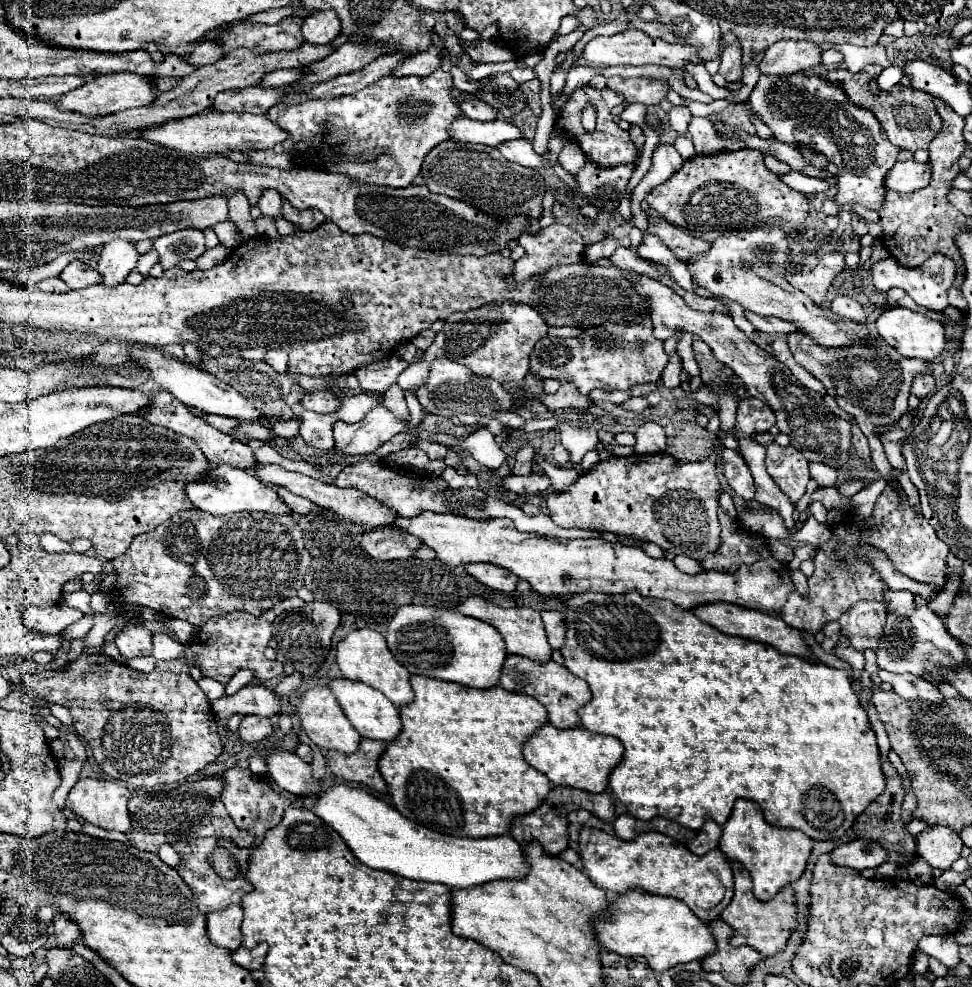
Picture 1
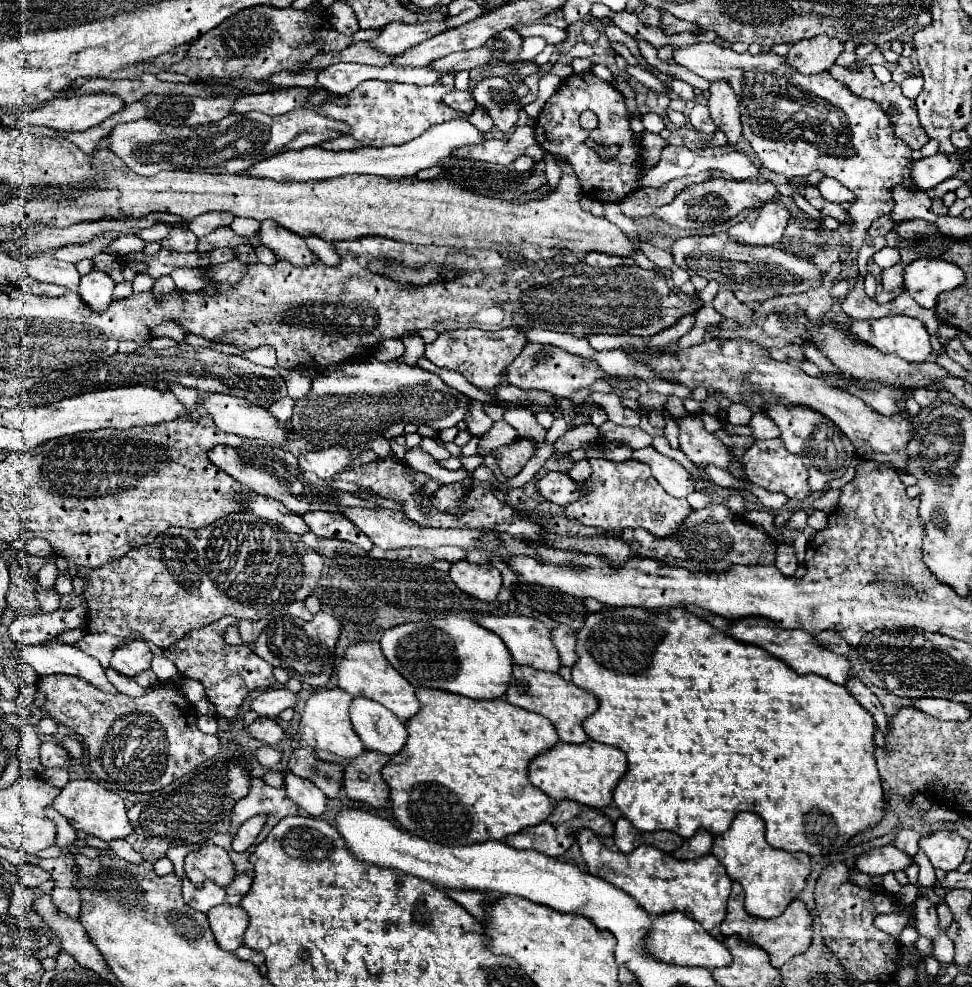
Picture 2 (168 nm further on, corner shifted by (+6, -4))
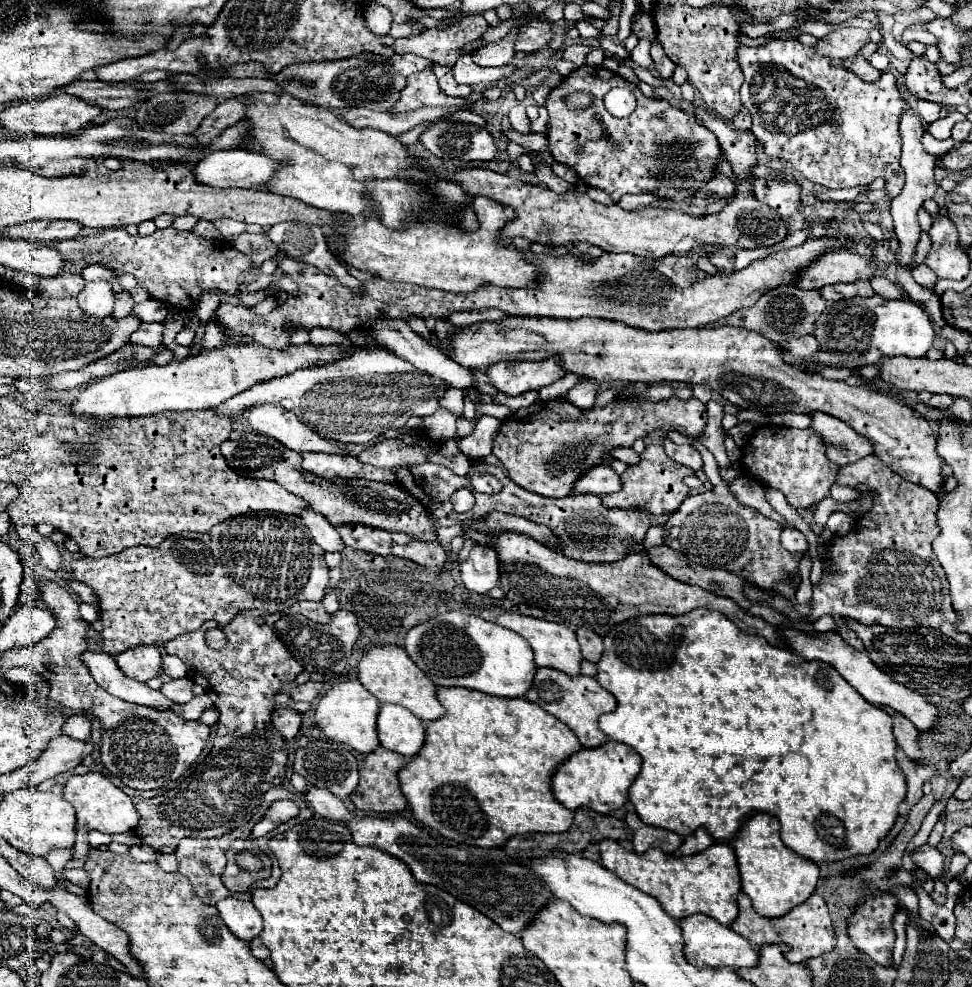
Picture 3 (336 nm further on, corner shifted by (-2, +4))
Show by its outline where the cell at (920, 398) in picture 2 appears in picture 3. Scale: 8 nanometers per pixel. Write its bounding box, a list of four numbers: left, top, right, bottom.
[928,394,954,410]

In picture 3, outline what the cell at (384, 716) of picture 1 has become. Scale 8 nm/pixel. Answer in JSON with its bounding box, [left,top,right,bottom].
[378,704,426,758]

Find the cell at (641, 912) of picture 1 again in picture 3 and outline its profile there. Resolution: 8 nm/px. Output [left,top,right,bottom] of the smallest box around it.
[678,914,758,968]

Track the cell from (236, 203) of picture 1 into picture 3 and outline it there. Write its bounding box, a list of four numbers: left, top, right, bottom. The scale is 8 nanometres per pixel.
[214,218,246,240]

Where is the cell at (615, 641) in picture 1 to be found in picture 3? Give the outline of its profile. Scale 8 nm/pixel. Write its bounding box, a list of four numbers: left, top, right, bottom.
[598,608,906,862]

